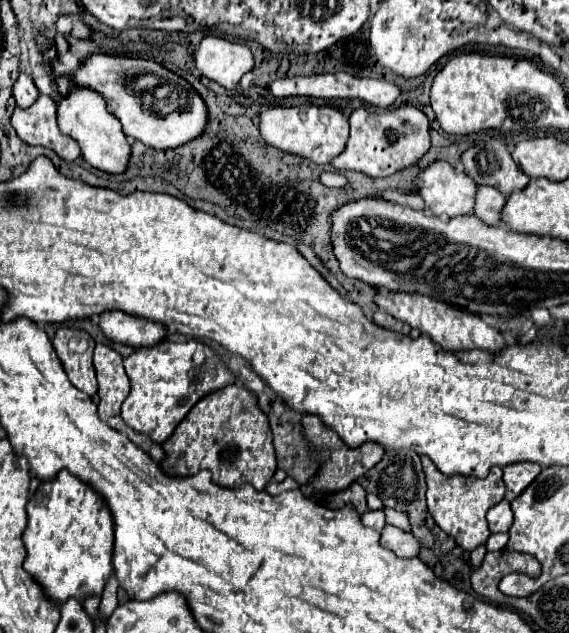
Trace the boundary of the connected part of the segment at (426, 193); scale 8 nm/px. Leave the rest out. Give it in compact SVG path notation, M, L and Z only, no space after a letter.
M433 162L417 178L415 192L425 200L425 212L441 220L473 214L477 184L465 174L455 172L447 162Z

